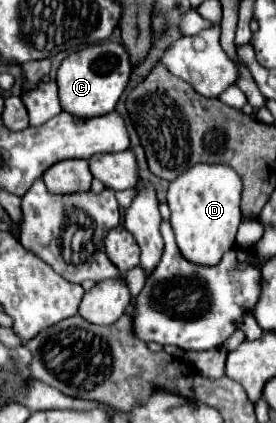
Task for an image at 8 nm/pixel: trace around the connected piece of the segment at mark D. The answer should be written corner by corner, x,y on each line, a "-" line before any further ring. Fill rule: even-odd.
194,165
192,169
184,171
182,177
176,177
176,181
170,183
168,187
168,205
172,211
170,223
176,235
178,249
188,261
200,265
216,265
222,259
222,255
234,247
236,229
242,219
240,193
242,193
242,179
230,165

